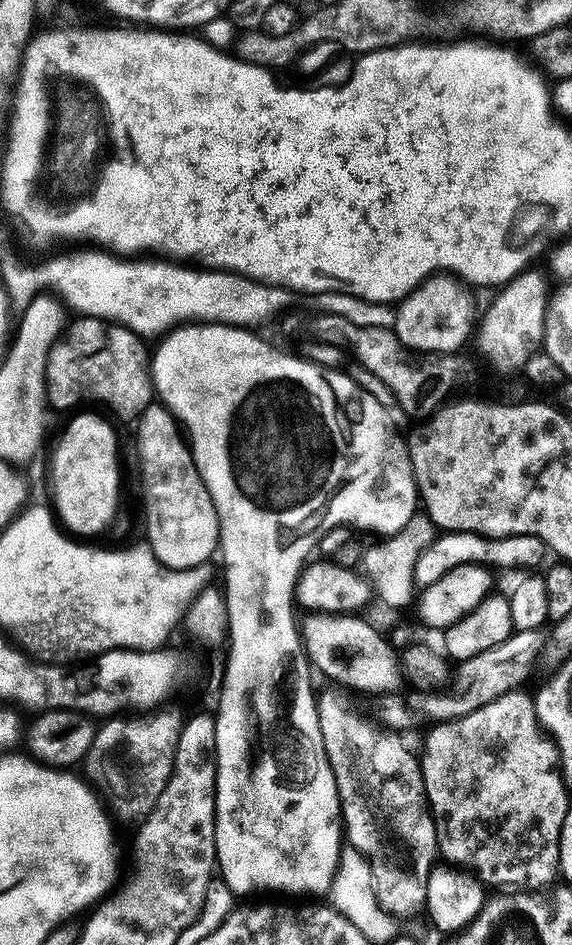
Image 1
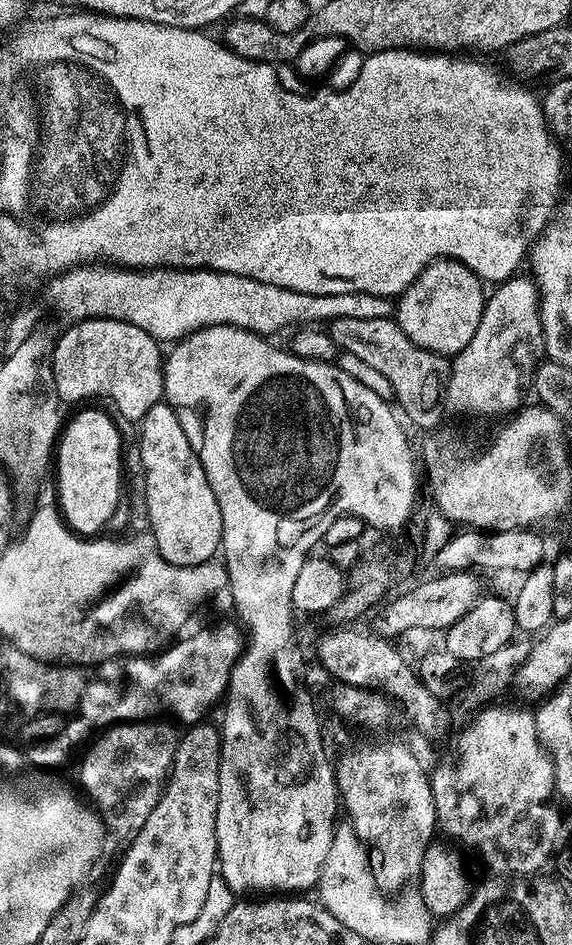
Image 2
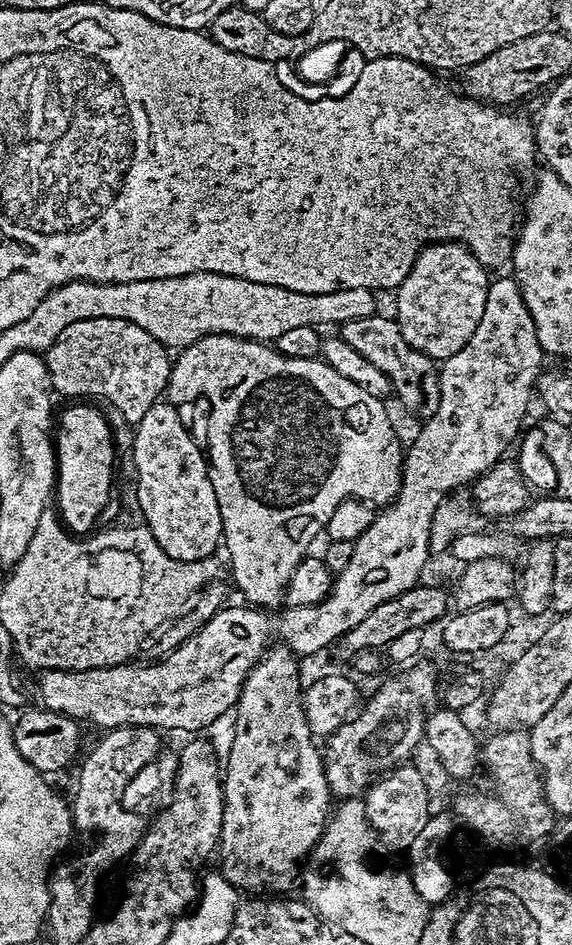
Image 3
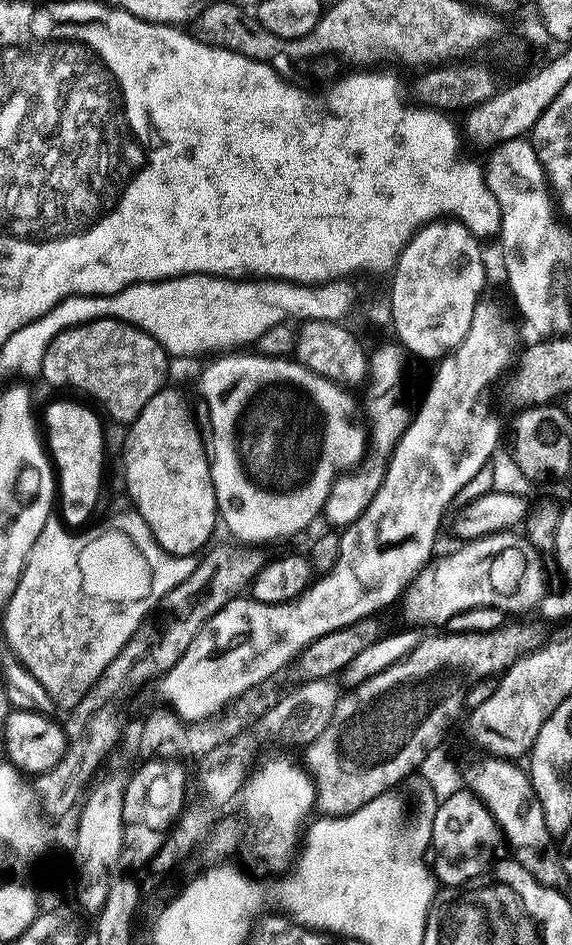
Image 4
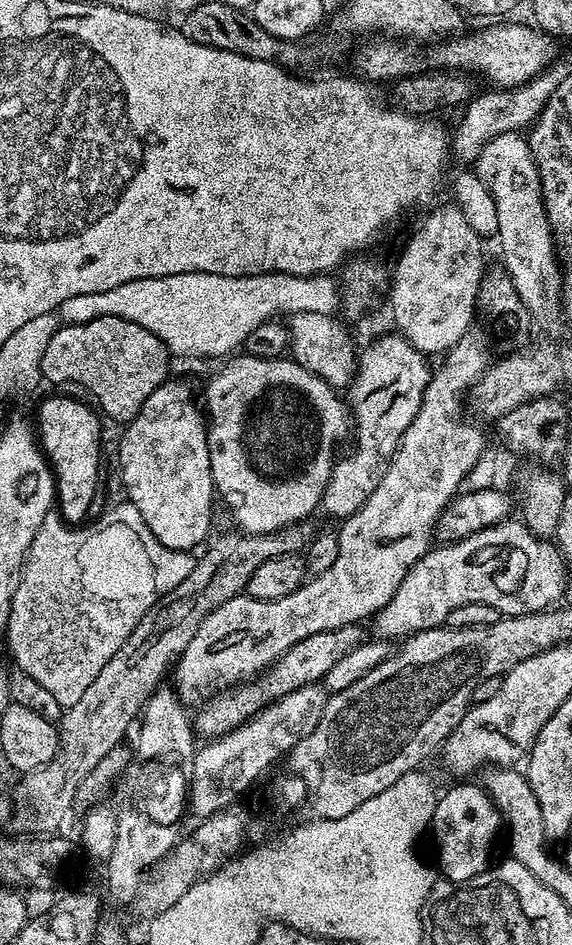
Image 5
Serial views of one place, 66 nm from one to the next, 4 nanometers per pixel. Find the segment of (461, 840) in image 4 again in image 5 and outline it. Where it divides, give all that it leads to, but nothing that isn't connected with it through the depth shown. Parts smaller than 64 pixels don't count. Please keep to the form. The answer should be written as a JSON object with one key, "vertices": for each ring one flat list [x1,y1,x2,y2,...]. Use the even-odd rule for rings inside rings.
{"vertices":[[456,782,448,793,441,795,436,801,436,809,432,815,430,825,430,836,436,839,436,860,440,863,440,872,448,880,453,880,453,885,469,883,484,873,489,867,488,859,492,856,492,843,496,840,496,835,502,832,502,817,499,809,491,797,485,792,479,783,468,784,463,788,463,783]]}

